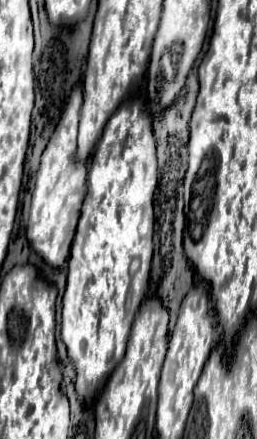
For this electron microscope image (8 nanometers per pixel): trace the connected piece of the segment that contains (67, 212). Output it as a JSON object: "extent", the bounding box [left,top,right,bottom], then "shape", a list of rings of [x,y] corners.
{"extent":[27,87,87,267],"shape":[[[75,87],[59,119],[59,125],[43,151],[41,167],[37,171],[35,189],[33,189],[31,215],[27,223],[27,239],[29,239],[31,249],[39,253],[43,261],[47,261],[51,267],[63,267],[69,259],[69,249],[75,237],[75,227],[77,227],[77,221],[81,215],[81,203],[85,197],[87,165],[75,159],[81,101],[83,101],[81,87]]]}

